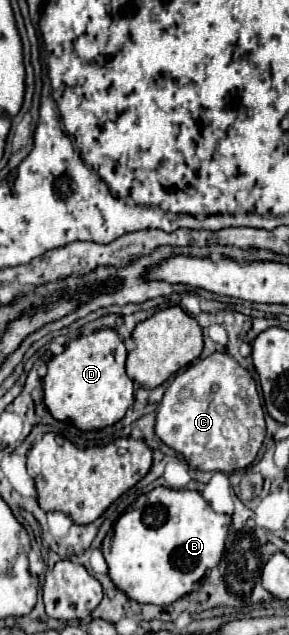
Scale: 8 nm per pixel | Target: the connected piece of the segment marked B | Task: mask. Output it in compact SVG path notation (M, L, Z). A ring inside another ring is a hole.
M154 488L148 494L138 496L138 500L116 520L112 536L104 542L102 554L108 564L108 574L116 588L120 588L128 598L140 604L172 604L184 594L192 592L204 574L220 562L224 552L224 538L228 534L230 516L218 514L208 506L200 492L194 490L174 490L174 488Z

